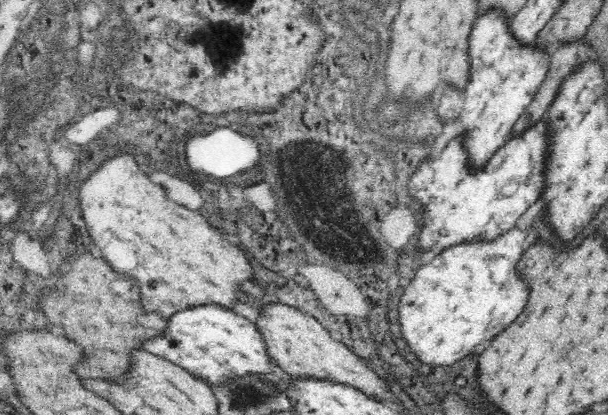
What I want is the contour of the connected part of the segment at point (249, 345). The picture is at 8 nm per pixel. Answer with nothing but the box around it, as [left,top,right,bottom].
[142,305,298,399]

